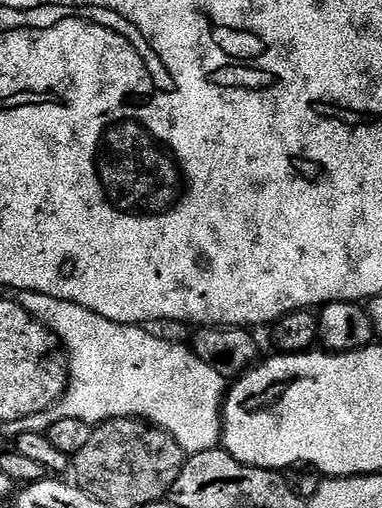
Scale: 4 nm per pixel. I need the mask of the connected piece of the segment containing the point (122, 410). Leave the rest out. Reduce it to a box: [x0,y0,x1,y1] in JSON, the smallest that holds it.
[19,291,227,453]

